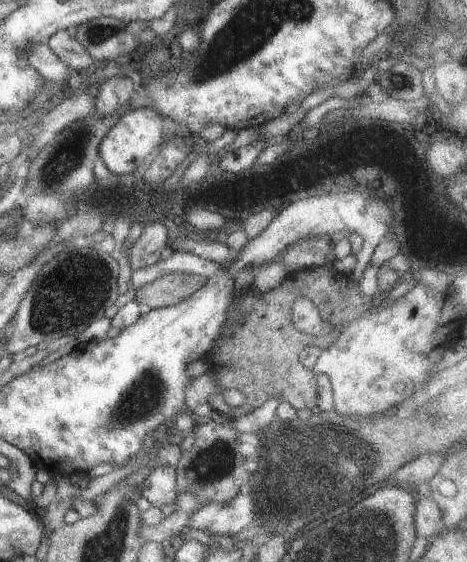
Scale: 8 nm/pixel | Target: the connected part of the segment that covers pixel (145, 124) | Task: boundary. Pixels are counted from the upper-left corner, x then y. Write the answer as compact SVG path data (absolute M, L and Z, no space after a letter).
M140 106L126 110L108 133L98 144L98 155L104 160L108 171L115 174L136 171L141 166L141 161L156 147L162 143L162 116L155 109L148 106Z

